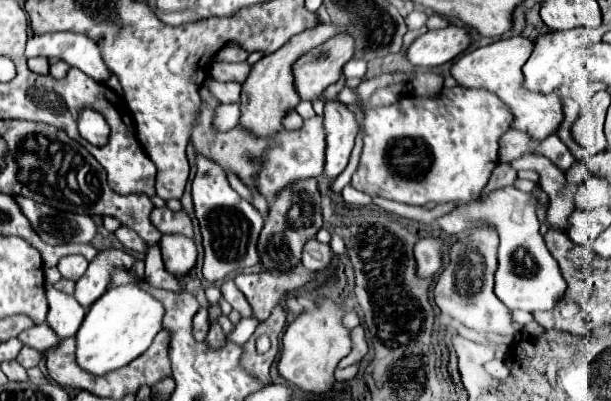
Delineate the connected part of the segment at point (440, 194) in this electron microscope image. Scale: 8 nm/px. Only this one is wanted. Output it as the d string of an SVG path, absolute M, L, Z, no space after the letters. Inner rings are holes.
M453 87L445 89L443 95L435 99L425 97L403 97L395 105L377 107L367 111L365 115L357 113L359 123L365 129L363 153L359 159L359 167L353 173L353 187L365 191L369 197L385 197L407 205L443 205L457 201L475 201L481 197L493 167L499 157L499 137L509 131L511 113L497 99L497 95L481 89L463 89Z

